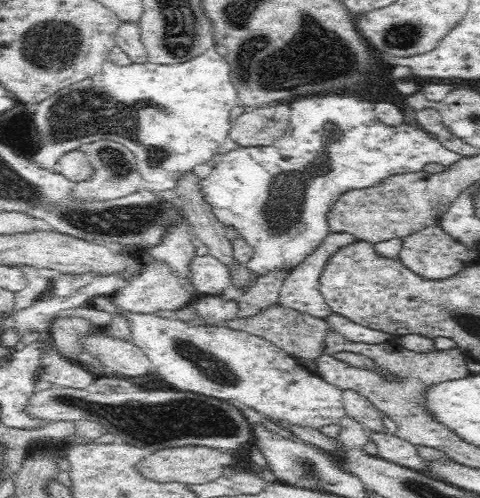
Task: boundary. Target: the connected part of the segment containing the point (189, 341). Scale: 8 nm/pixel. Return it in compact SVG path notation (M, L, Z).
M136 316L132 321L132 343L142 350L151 364L151 371L175 390L190 391L217 399L242 402L268 417L276 417L292 424L313 429L324 425L339 425L345 418L341 403L341 391L322 380L318 374L305 370L292 356L281 348L258 336L227 326L189 326L186 321L166 319L162 316Z

